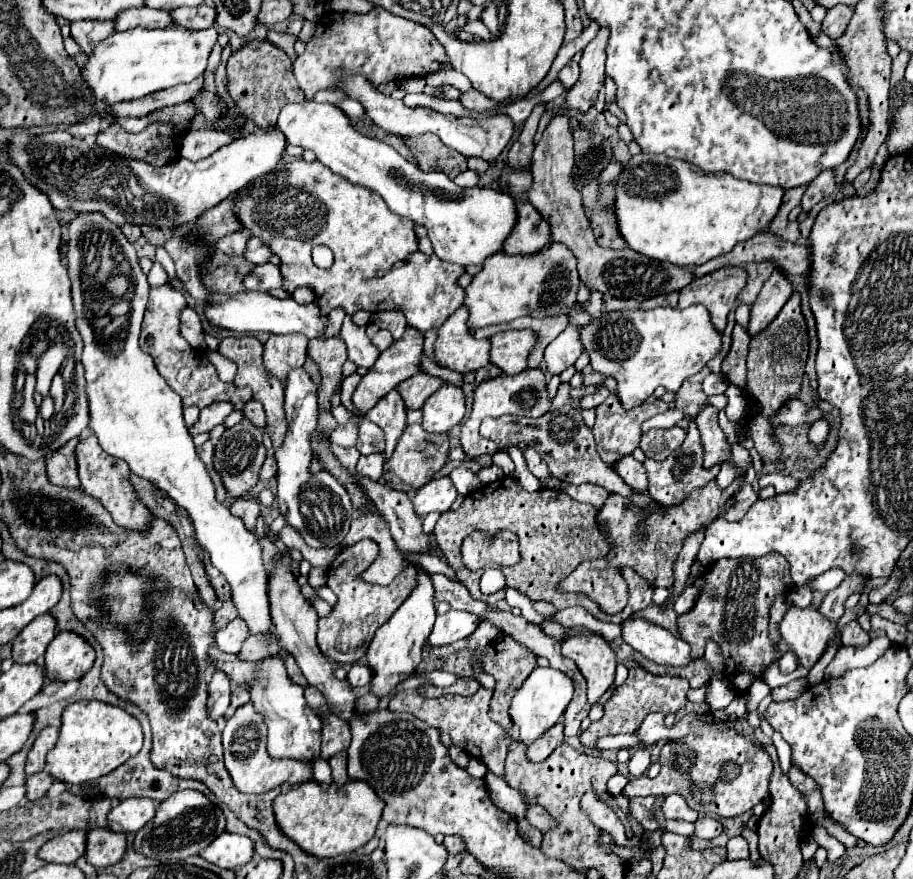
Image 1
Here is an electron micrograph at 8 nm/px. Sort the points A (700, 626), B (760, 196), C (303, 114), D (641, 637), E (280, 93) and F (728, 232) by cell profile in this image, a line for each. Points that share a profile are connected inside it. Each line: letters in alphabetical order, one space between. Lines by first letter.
A
B F
C
D
E

